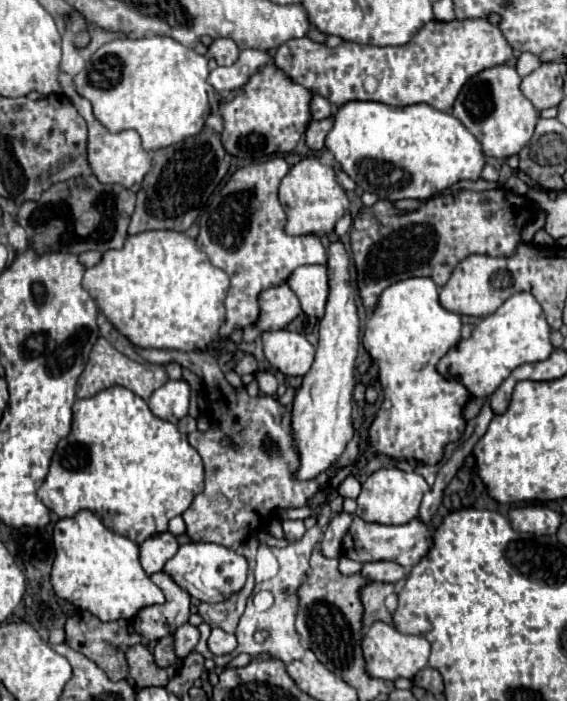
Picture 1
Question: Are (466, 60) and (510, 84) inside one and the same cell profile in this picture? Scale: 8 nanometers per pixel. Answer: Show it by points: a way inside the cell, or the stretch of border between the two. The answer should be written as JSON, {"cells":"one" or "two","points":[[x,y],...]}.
{"cells":"two","points":[[451,113],[462,87],[472,77],[486,69],[490,69],[490,67],[510,63]]}

